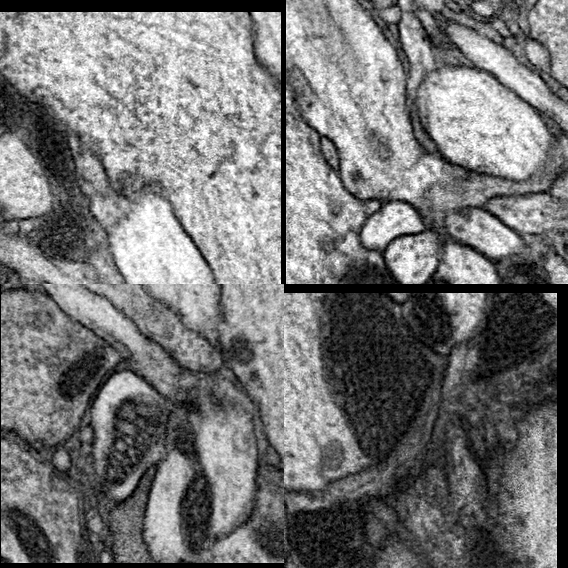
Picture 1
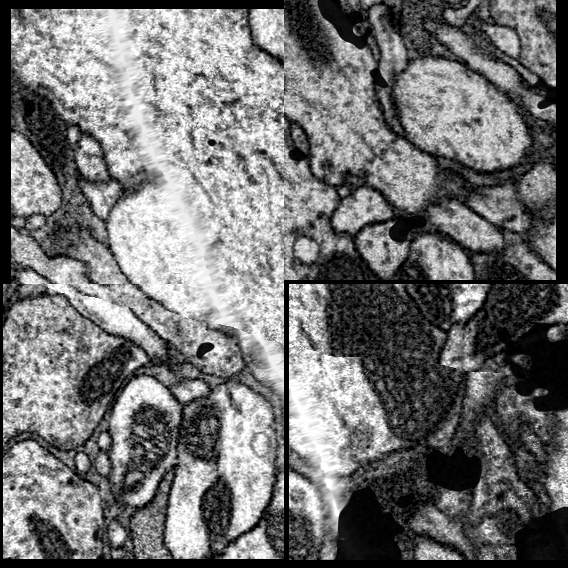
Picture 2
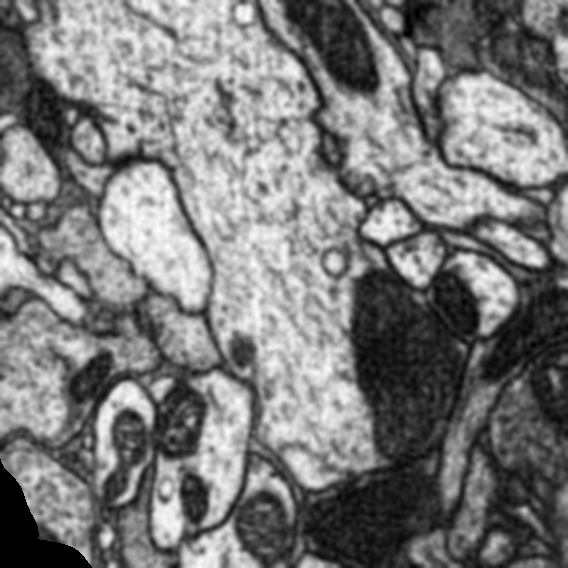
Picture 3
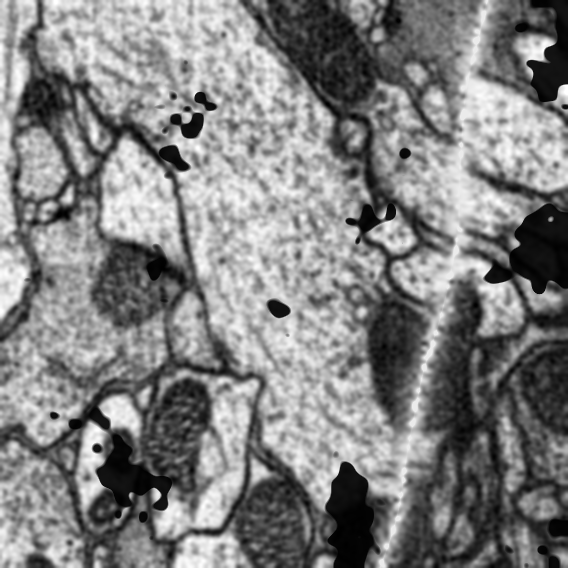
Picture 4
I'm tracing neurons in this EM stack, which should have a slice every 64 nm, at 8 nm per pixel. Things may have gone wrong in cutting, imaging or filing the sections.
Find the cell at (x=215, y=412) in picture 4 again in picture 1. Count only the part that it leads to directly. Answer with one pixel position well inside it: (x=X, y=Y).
(x=206, y=487)

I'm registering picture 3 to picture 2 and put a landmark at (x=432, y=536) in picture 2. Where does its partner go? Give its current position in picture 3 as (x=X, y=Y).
(x=410, y=553)

